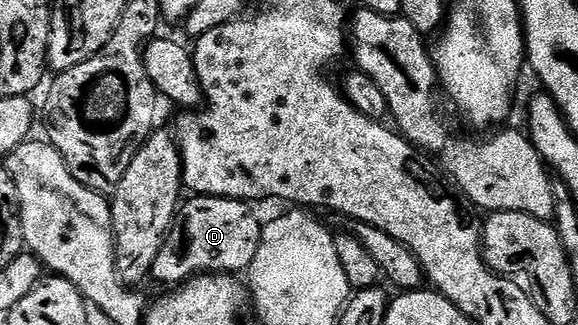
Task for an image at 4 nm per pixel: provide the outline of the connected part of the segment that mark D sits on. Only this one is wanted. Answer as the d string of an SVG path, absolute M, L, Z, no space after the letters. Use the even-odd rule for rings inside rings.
M198 195L189 200L176 212L166 241L162 249L158 249L151 278L160 283L172 283L168 285L179 285L205 273L247 272L254 261L254 253L258 253L262 219L242 199Z

